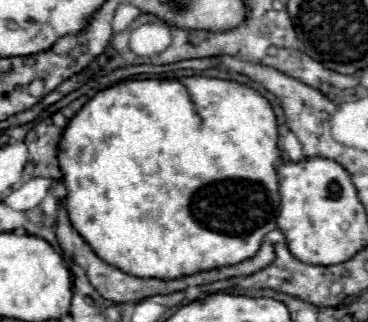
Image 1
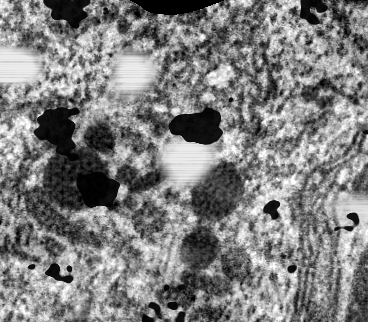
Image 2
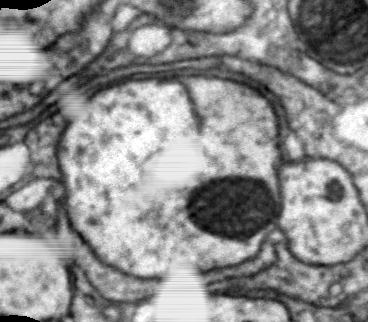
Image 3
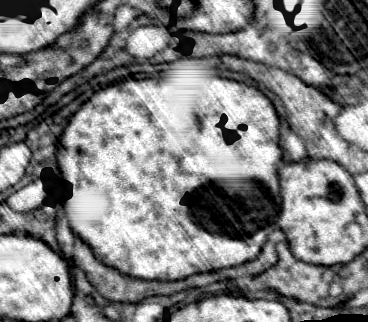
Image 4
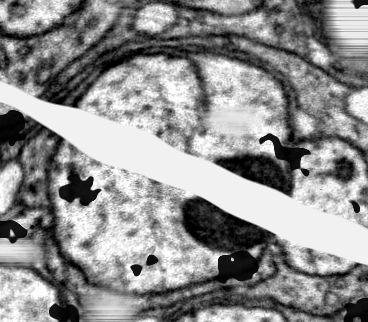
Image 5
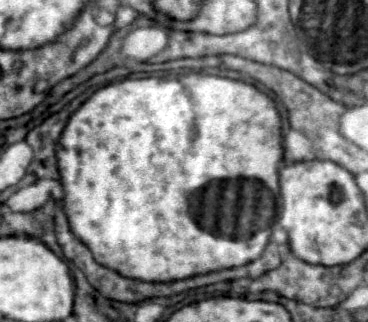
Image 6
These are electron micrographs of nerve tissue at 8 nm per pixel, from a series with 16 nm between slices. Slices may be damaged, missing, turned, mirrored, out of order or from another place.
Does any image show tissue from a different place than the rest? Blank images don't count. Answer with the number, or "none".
2

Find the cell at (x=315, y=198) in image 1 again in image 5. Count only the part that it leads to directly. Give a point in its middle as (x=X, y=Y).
(x=333, y=189)

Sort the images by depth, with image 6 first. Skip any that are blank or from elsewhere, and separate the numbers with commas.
6, 5, 4, 3, 1

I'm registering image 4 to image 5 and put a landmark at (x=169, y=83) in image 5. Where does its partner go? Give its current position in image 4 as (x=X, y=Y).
(x=159, y=109)

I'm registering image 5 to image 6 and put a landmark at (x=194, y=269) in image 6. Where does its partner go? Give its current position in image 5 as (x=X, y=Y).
(x=190, y=279)

